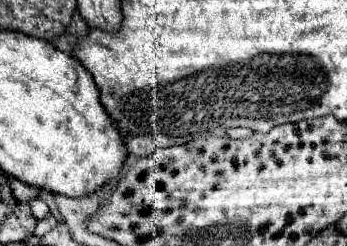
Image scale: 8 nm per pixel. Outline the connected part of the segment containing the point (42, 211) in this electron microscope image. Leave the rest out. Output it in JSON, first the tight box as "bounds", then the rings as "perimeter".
{"bounds":[30,199,50,219],"perimeter":[[[42,199],[30,201],[30,209],[32,209],[32,213],[34,213],[36,219],[46,219],[50,215],[50,209],[48,209],[48,205]]]}

